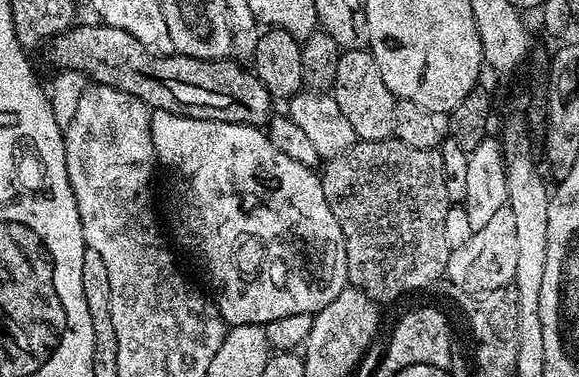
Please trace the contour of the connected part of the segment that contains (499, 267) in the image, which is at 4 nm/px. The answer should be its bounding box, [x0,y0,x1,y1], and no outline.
[445,205,516,293]

